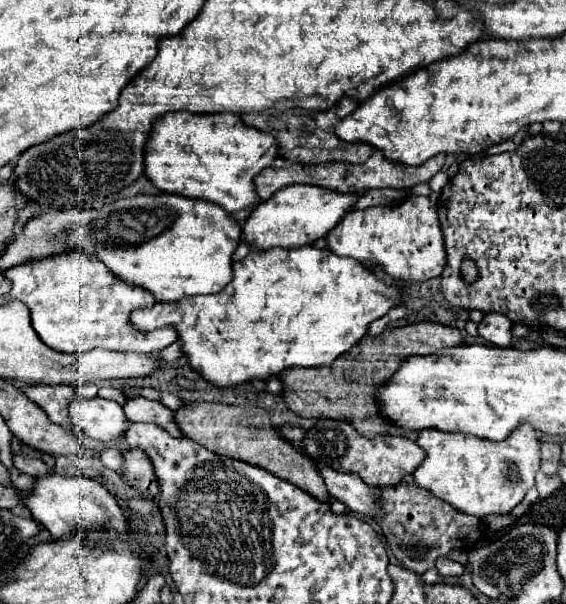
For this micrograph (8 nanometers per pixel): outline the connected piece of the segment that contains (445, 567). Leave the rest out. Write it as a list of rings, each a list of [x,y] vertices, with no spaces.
[[[448,557],[436,559],[436,571],[438,571],[438,575],[444,577],[444,579],[446,579],[446,577],[452,577],[452,575],[462,575],[462,573],[464,573],[462,565],[456,563],[456,561],[450,561]]]

